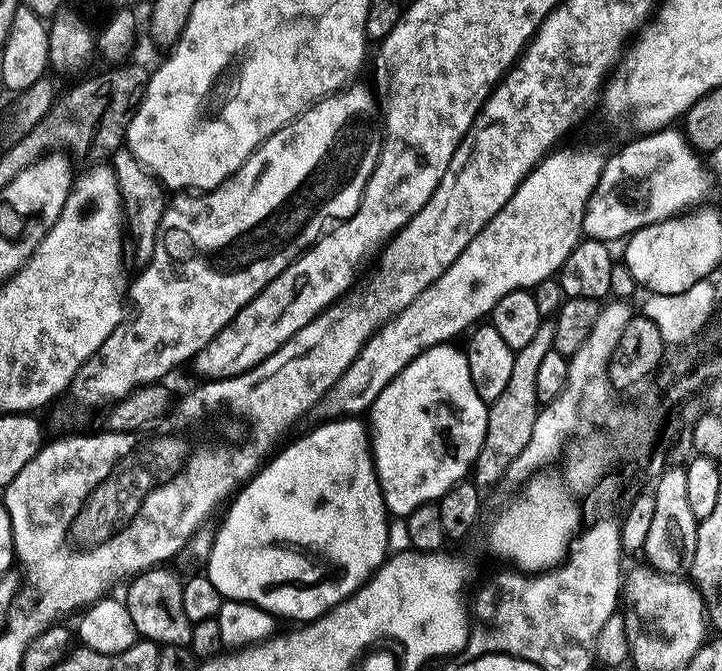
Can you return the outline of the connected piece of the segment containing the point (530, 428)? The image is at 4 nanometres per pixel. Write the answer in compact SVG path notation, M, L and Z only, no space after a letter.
M541 319L538 334L534 334L534 339L527 346L522 346L522 350L515 352L514 367L502 394L498 394L498 398L488 404L486 438L470 473L480 490L486 490L491 484L504 480L506 470L510 470L510 462L514 462L514 458L526 450L526 442L530 442L530 434L534 434L534 422L542 407L538 398L538 370L542 370L542 358L552 352L555 325L555 319Z

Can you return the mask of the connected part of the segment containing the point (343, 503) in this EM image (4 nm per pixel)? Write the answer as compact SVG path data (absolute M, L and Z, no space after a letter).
M341 418L320 422L313 432L298 437L293 444L286 445L280 453L278 452L235 493L234 499L227 505L228 513L225 514L224 521L221 522L220 529L216 532L216 541L213 542L212 550L208 554L206 574L210 578L210 582L214 582L214 586L218 586L218 590L225 600L250 602L277 618L285 616L288 620L296 620L292 622L317 620L319 616L325 616L331 608L341 604L347 596L357 592L380 569L380 565L389 555L388 521L390 513L388 507L384 505L380 483L376 477L376 467L372 465L370 432L363 419Z

